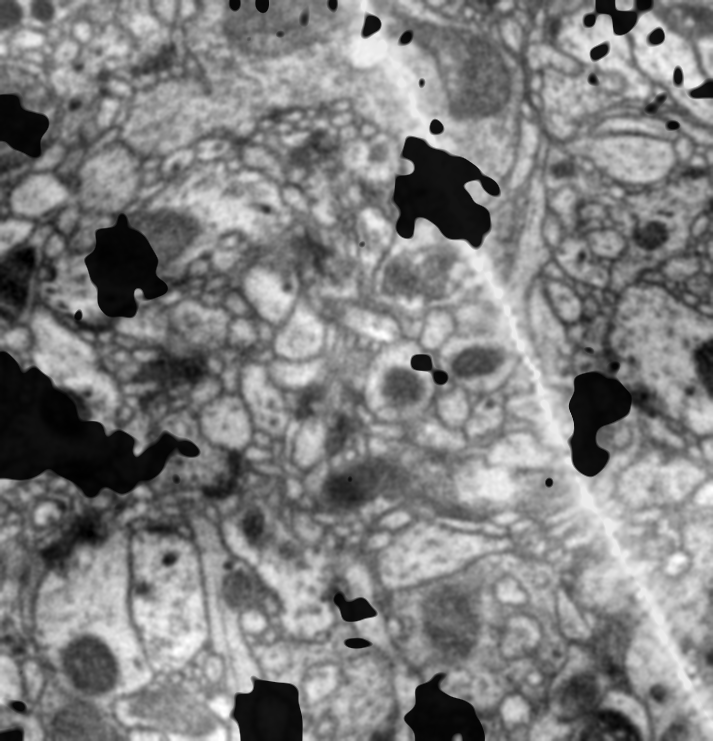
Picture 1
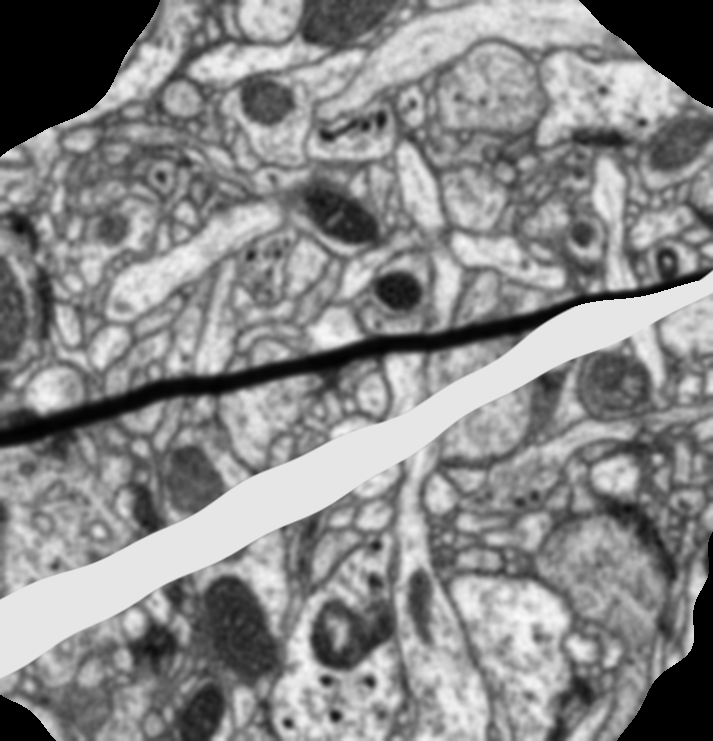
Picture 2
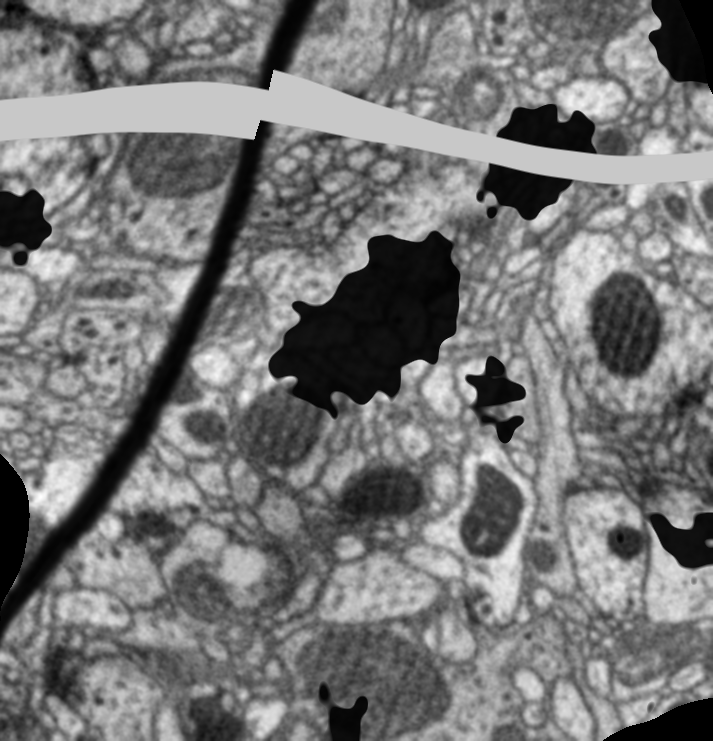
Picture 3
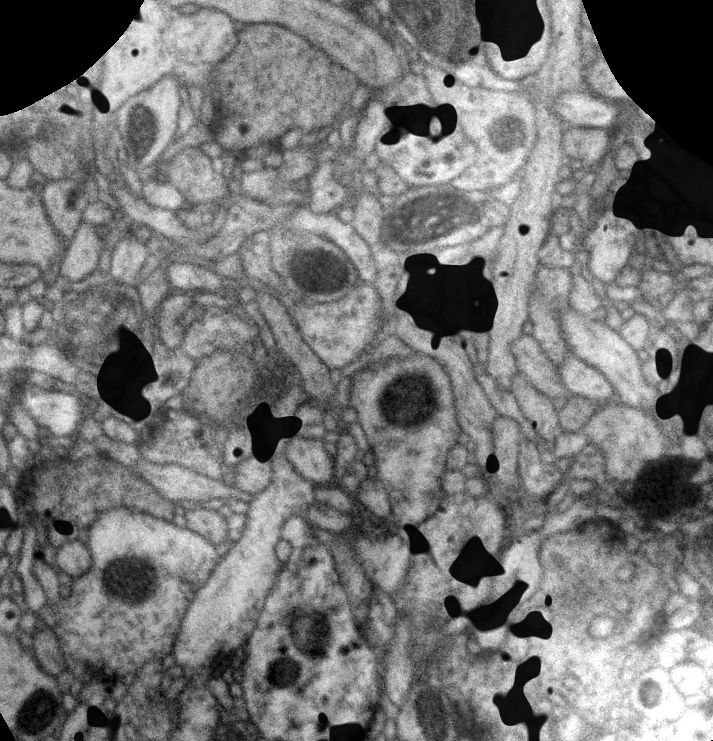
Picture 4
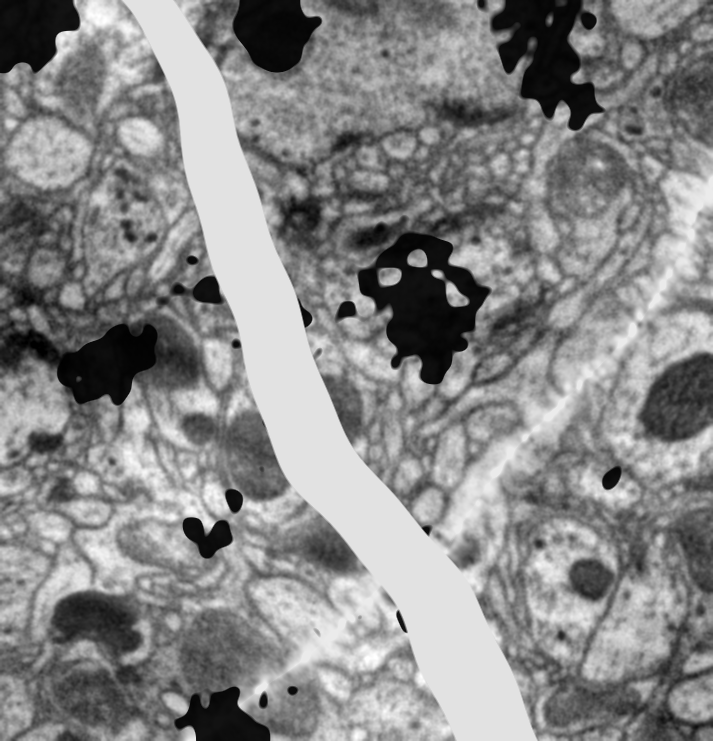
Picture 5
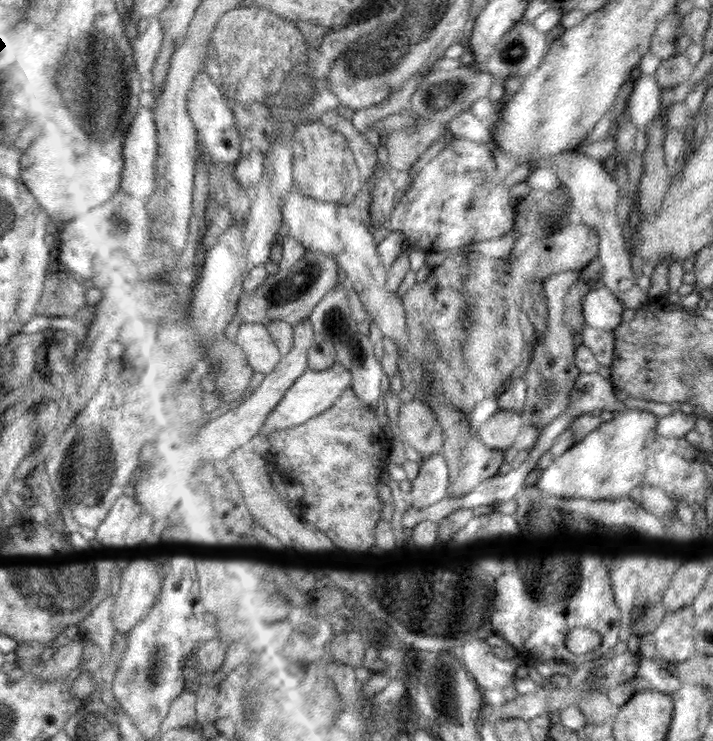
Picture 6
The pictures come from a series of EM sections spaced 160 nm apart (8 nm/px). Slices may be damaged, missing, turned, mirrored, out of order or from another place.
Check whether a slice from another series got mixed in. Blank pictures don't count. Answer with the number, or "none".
none

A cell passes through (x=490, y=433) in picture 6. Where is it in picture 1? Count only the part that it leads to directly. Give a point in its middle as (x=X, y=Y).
(x=225, y=422)

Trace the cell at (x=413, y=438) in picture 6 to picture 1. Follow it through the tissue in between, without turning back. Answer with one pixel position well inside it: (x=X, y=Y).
(x=305, y=334)

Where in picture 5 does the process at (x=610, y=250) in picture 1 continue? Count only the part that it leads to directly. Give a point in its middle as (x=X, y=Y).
(x=46, y=267)

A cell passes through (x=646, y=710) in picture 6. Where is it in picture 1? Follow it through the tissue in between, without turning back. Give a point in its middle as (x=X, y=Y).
(x=0, y=676)

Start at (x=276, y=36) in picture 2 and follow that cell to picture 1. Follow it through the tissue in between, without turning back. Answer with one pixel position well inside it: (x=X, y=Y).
(x=639, y=160)

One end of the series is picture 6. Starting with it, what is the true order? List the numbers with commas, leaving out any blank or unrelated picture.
6, 2, 4, 5, 3, 1

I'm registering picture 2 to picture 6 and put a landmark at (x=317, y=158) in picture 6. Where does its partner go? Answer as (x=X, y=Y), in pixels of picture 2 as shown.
(x=469, y=187)

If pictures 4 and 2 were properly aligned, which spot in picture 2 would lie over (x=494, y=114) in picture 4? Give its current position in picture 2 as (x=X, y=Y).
(x=281, y=84)

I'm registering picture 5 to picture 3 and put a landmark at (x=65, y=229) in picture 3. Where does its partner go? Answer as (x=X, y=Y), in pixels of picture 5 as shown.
(x=138, y=103)

